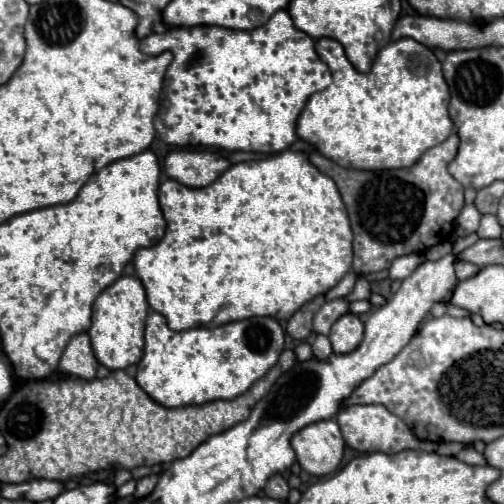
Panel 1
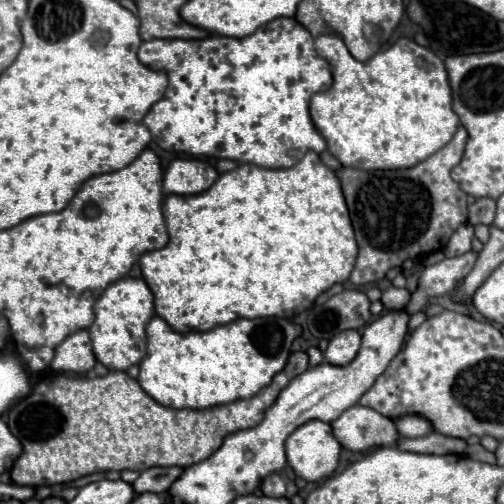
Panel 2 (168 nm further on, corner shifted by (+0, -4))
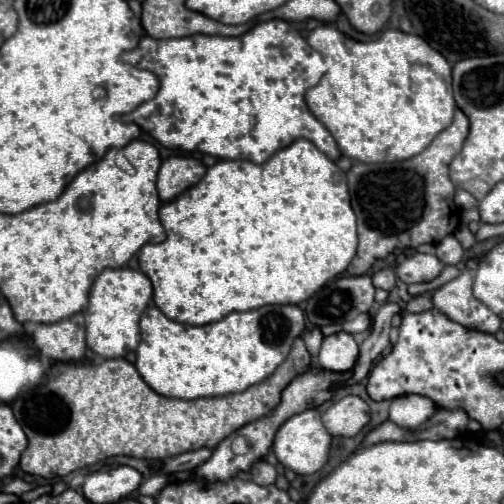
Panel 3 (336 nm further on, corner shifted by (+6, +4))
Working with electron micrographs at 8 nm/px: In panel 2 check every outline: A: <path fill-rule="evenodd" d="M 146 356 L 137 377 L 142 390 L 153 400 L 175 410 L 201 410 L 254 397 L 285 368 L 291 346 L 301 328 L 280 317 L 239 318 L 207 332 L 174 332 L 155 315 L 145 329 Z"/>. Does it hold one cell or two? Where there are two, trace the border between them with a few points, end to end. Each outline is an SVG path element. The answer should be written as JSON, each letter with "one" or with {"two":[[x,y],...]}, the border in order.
{"A":"one"}

